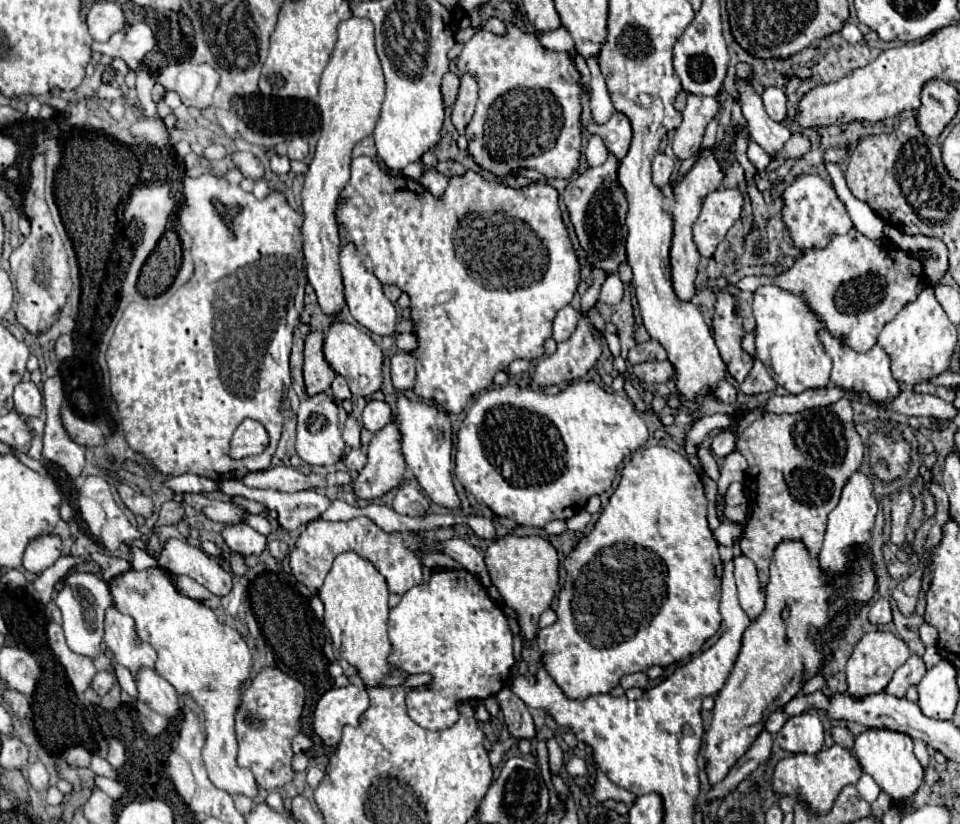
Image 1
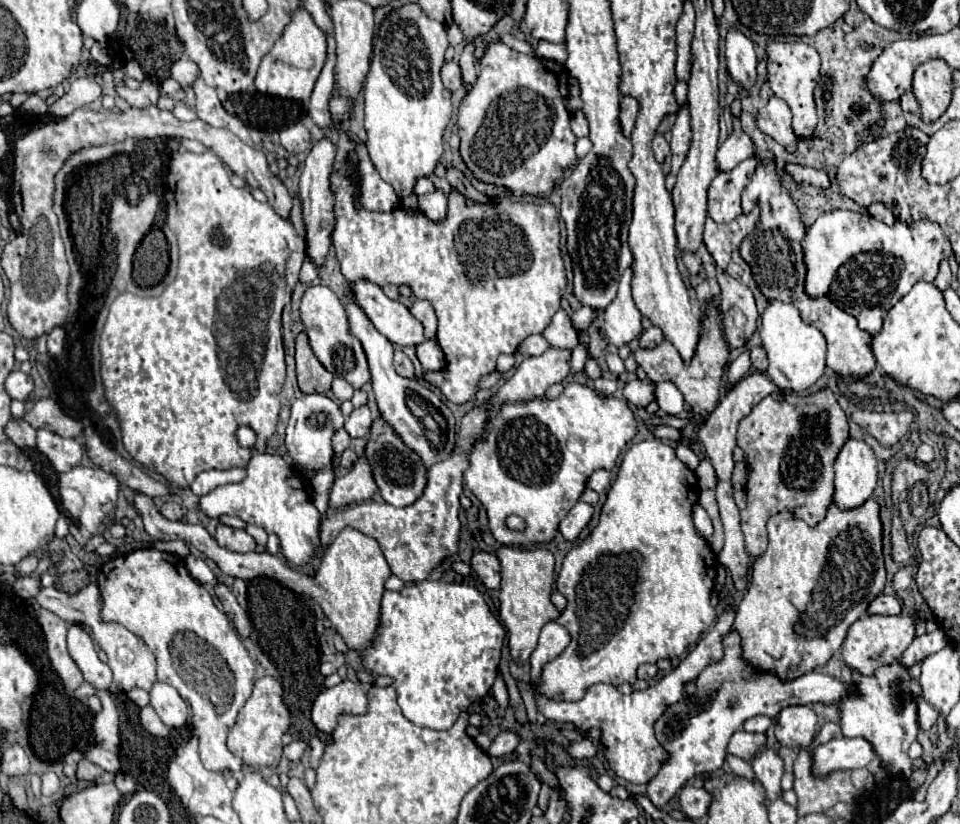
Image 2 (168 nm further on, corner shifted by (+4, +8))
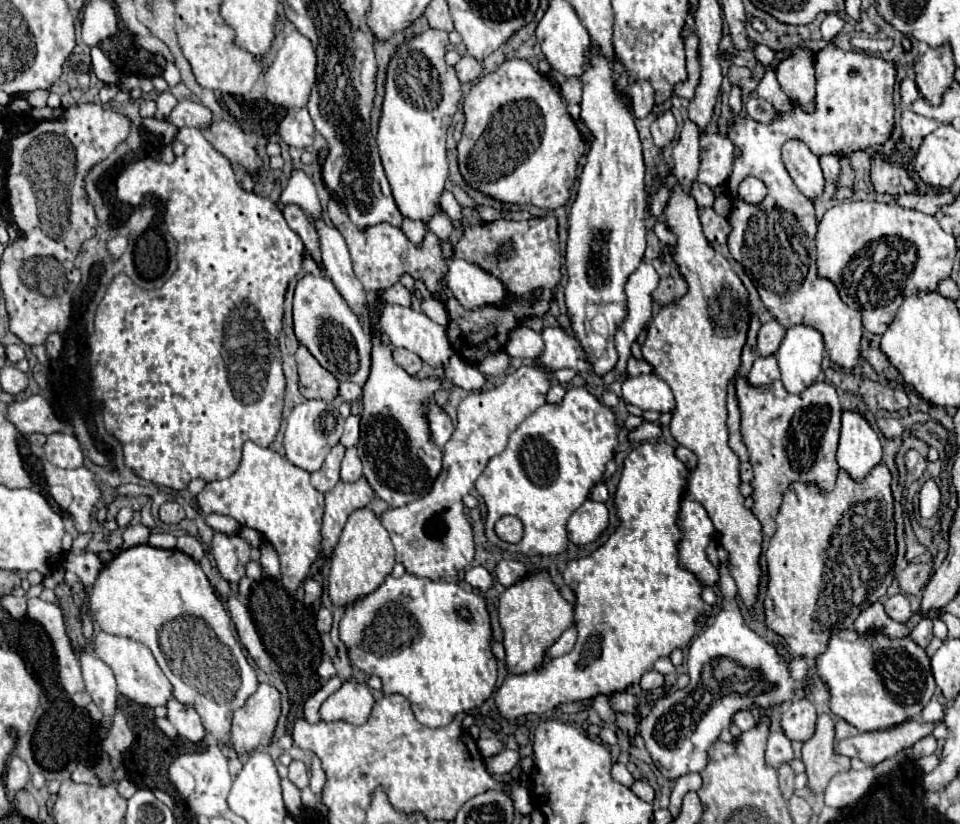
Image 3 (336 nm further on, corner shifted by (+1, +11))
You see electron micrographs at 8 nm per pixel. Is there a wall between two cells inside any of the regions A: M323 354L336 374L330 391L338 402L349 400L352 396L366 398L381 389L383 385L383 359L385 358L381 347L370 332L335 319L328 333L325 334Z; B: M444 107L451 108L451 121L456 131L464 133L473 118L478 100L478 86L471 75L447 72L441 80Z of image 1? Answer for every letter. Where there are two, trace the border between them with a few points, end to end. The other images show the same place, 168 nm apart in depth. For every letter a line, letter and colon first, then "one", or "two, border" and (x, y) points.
A: two, border (336, 374), (339, 373), (346, 381), (352, 395)
B: two, border (460, 76), (459, 88), (452, 108)

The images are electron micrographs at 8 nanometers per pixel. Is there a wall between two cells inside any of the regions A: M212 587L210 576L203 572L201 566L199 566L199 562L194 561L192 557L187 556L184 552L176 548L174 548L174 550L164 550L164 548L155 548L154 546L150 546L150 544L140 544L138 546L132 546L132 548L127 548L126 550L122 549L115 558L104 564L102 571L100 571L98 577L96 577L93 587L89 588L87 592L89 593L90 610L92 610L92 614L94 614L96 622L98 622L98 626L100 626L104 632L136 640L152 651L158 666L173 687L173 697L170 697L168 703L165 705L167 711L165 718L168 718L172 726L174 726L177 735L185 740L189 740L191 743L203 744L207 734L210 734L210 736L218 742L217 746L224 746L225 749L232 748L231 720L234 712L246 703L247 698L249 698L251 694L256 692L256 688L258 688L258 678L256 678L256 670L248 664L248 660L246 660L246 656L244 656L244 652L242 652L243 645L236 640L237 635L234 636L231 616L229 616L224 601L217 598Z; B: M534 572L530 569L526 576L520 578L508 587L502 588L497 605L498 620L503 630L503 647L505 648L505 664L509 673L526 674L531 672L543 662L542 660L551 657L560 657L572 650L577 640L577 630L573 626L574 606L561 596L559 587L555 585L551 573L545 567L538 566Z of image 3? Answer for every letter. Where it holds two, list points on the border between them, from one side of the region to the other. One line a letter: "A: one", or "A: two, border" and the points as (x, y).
A: two, border (173, 697), (181, 702), (188, 702), (195, 709), (207, 733)
B: two, border (572, 625), (544, 651), (545, 656)

